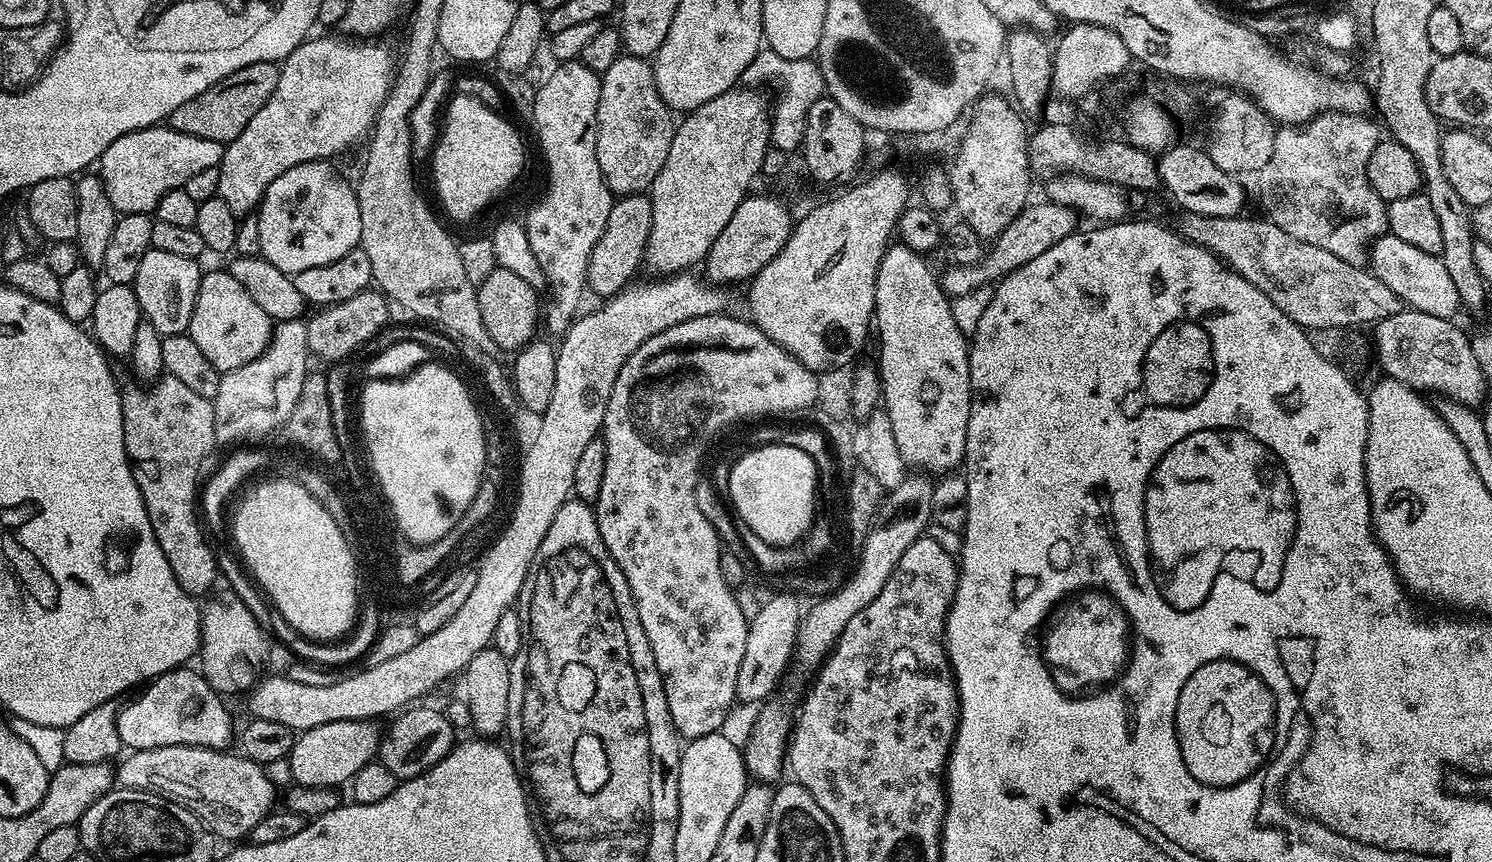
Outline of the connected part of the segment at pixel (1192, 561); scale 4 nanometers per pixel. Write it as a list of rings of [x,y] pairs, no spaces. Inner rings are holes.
[[[1204,424],[1204,428],[1184,432],[1184,437],[1161,458],[1152,472],[1144,495],[1144,525],[1150,563],[1164,601],[1182,615],[1192,616],[1192,612],[1200,612],[1200,608],[1212,600],[1212,592],[1216,592],[1216,584],[1220,584],[1220,580],[1240,580],[1240,584],[1248,584],[1248,588],[1252,588],[1252,592],[1260,592],[1260,596],[1272,596],[1272,592],[1284,584],[1284,572],[1288,572],[1288,560],[1292,560],[1292,548],[1296,548],[1296,536],[1300,536],[1300,492],[1296,492],[1296,484],[1292,484],[1292,472],[1288,472],[1284,456],[1280,456],[1268,440],[1260,440],[1252,428],[1244,428],[1244,424]]]

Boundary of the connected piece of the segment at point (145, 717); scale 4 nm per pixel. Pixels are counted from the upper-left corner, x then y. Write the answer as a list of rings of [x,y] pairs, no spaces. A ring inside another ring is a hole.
[[[181,666],[164,672],[156,679],[147,681],[144,693],[137,700],[129,702],[125,708],[121,707],[116,713],[116,725],[120,735],[121,745],[128,750],[150,750],[154,747],[178,746],[185,744],[192,747],[206,747],[214,749],[227,749],[228,743],[233,743],[234,728],[232,732],[232,716],[223,704],[221,697],[209,687],[207,678],[195,667]]]

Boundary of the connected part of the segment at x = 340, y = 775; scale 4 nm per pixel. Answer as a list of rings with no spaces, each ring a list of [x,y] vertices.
[[[342,720],[326,722],[299,733],[292,741],[292,751],[286,757],[286,765],[292,771],[292,780],[302,786],[333,788],[347,785],[363,764],[373,763],[380,747],[381,725],[369,720]]]

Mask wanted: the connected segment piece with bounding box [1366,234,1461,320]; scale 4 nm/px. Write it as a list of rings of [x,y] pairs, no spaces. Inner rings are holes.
[[[1385,234],[1371,241],[1366,260],[1371,272],[1386,283],[1388,289],[1394,290],[1402,304],[1411,311],[1434,314],[1434,318],[1447,320],[1452,320],[1455,312],[1461,311],[1458,290],[1454,287],[1446,266],[1442,266],[1439,256],[1426,254],[1426,250],[1417,250],[1415,246],[1402,242],[1402,238]]]

